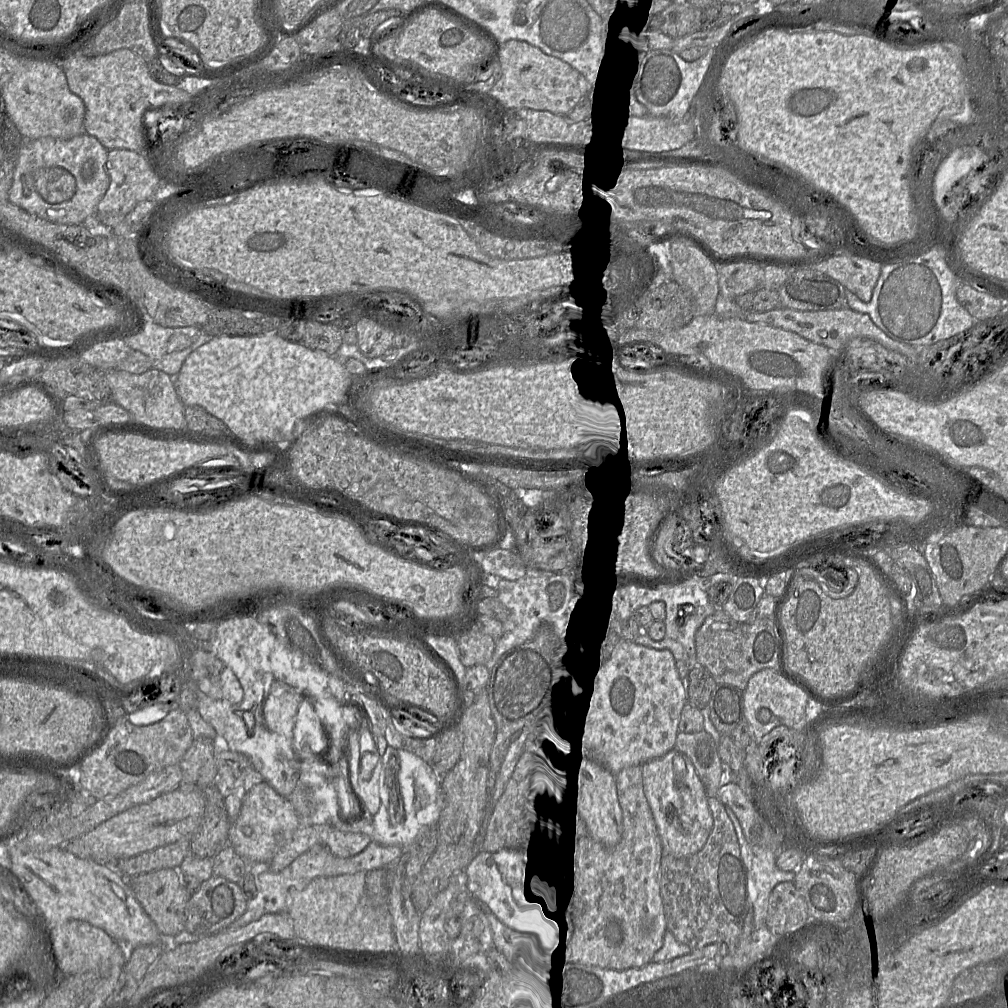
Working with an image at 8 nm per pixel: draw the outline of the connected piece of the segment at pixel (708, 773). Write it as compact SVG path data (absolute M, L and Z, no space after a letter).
M705 730L693 733L679 732L675 748L690 758L708 797L717 796L725 767L712 736Z

